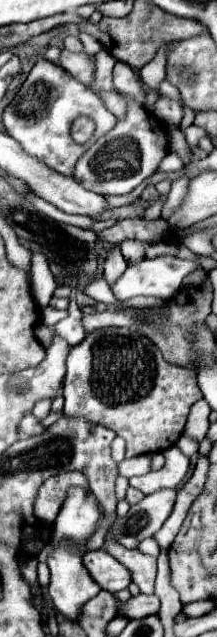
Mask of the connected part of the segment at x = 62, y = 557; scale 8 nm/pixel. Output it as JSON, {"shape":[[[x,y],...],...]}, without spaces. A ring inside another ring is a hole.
{"shape":[[[73,489],[73,491],[69,491],[67,503],[61,507],[61,513],[57,515],[57,519],[53,523],[55,549],[47,559],[47,565],[51,569],[51,583],[47,587],[47,593],[49,593],[51,603],[57,609],[57,613],[65,615],[71,621],[77,621],[83,605],[101,591],[101,587],[97,587],[97,583],[85,571],[83,561],[81,561],[81,557],[85,553],[85,541],[87,541],[87,537],[91,537],[95,533],[95,523],[97,523],[99,515],[101,515],[101,511],[97,507],[97,499],[93,495],[89,495],[87,491]]]}

